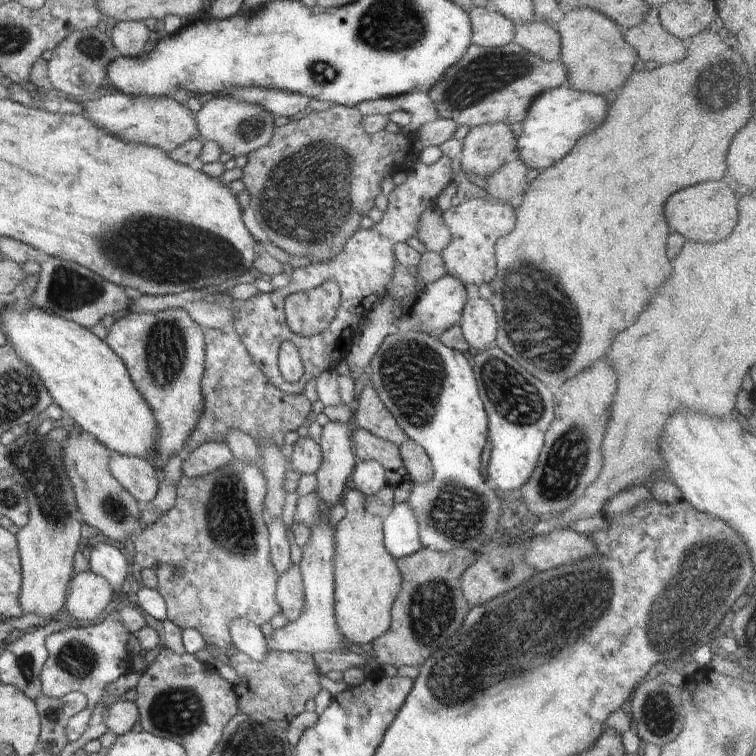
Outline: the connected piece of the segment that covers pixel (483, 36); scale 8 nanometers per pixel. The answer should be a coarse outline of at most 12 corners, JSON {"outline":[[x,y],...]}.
{"outline":[[491,7],[468,12],[471,44],[513,42],[515,25]]}

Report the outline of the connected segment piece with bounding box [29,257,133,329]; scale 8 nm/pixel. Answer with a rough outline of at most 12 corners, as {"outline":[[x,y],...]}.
{"outline":[[73,262],[40,263],[29,303],[89,329],[133,301]]}

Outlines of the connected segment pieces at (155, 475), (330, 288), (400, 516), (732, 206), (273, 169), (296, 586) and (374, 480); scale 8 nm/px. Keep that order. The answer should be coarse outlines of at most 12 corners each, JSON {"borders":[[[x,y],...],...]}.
{"borders":[[[111,452],[112,476],[141,508],[161,472],[148,458]],[[334,279],[290,294],[283,308],[290,332],[324,332],[341,290]],[[405,502],[382,522],[385,547],[396,561],[423,548]],[[736,182],[672,194],[668,226],[692,242],[726,240],[738,222]],[[332,103],[274,127],[241,181],[266,236],[333,261],[414,151]],[[299,566],[278,576],[281,612],[294,622],[305,609]],[[372,459],[357,463],[351,479],[373,499],[391,483],[385,468]]]}

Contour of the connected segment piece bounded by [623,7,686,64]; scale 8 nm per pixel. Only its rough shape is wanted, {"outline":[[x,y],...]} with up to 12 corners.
{"outline":[[649,7],[644,20],[623,32],[638,58],[659,64],[684,58],[684,43]]}

